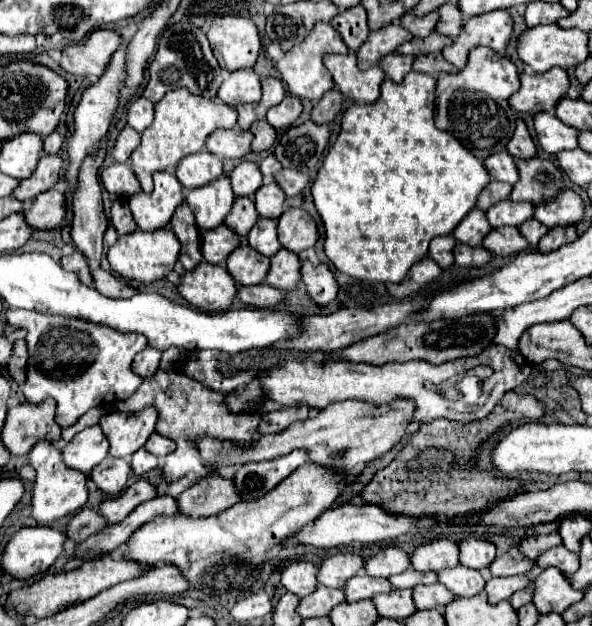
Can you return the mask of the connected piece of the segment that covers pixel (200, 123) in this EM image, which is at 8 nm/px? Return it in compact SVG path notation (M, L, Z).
M186 88L166 92L166 96L156 104L156 116L154 116L152 126L142 132L142 144L136 148L136 152L130 158L132 170L138 176L142 190L150 194L154 190L154 182L152 182L154 172L170 170L178 166L178 162L184 156L204 150L204 144L210 132L218 128L234 128L236 120L238 120L236 110L228 108L226 104L218 100L194 96Z

